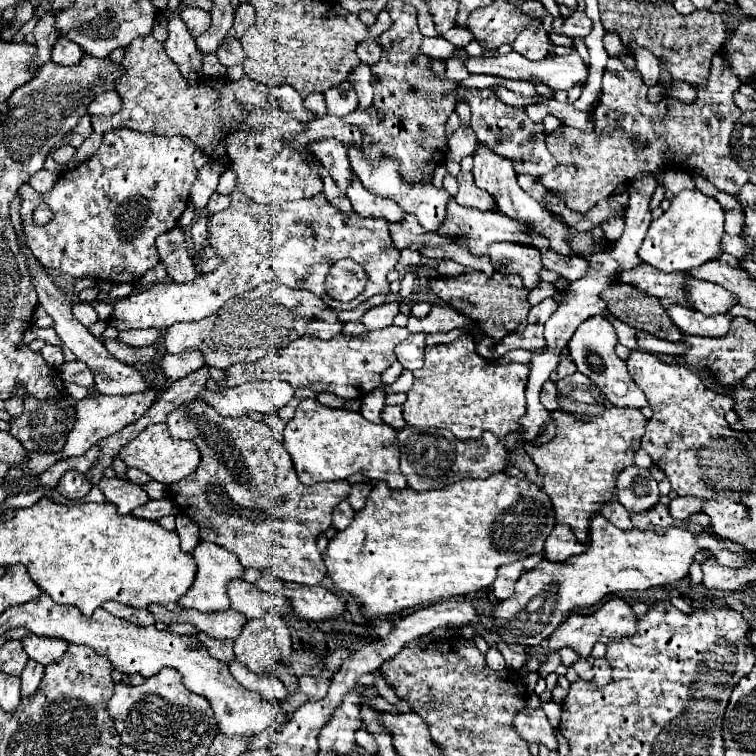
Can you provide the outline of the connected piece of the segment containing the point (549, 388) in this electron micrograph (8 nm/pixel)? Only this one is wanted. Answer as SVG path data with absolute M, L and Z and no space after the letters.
M546 381L542 391L540 391L540 401L544 403L544 407L548 411L556 411L558 409L558 399L556 399L556 385L552 381Z

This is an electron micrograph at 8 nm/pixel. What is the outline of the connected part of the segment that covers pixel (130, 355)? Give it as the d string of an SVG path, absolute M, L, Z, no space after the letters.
M98 337L104 347L108 349L108 353L112 353L112 357L128 363L128 365L138 365L138 363L150 363L156 355L156 349L154 347L130 347L118 339L104 339L104 337Z

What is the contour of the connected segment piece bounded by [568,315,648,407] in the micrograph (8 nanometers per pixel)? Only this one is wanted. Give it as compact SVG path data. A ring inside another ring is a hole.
M598 315L580 323L580 327L576 329L576 333L568 343L568 351L578 371L584 373L588 379L592 379L608 399L616 401L618 407L646 407L648 401L632 381L630 373L626 371L626 363L616 355L614 351L616 345L618 345L618 337L612 323L604 315ZM576 353L582 353L582 355L576 355Z

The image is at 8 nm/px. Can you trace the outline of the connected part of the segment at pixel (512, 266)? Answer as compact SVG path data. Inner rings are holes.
M494 243L488 247L488 257L494 265L494 271L500 271L504 275L520 275L528 289L532 289L540 281L538 271L542 269L542 261L540 251L534 247Z

